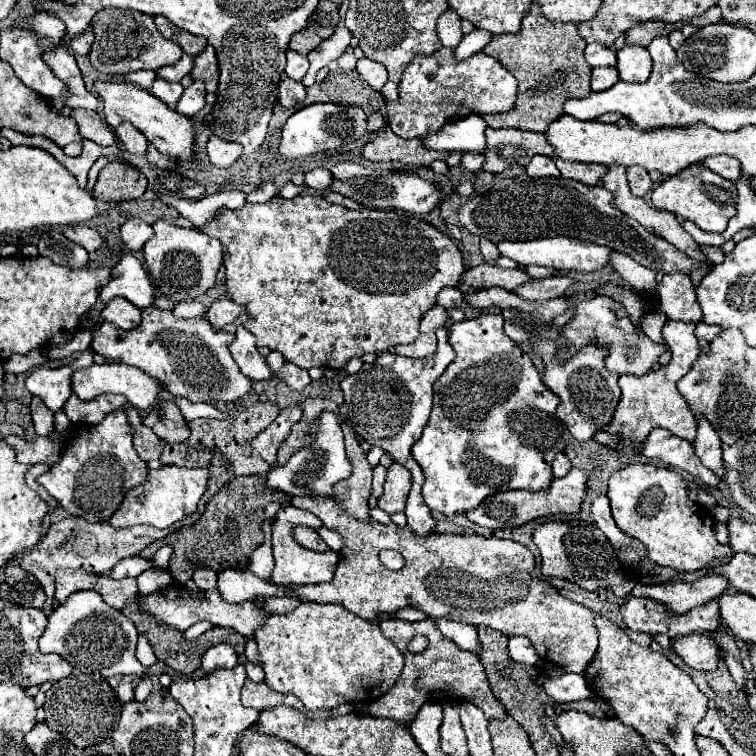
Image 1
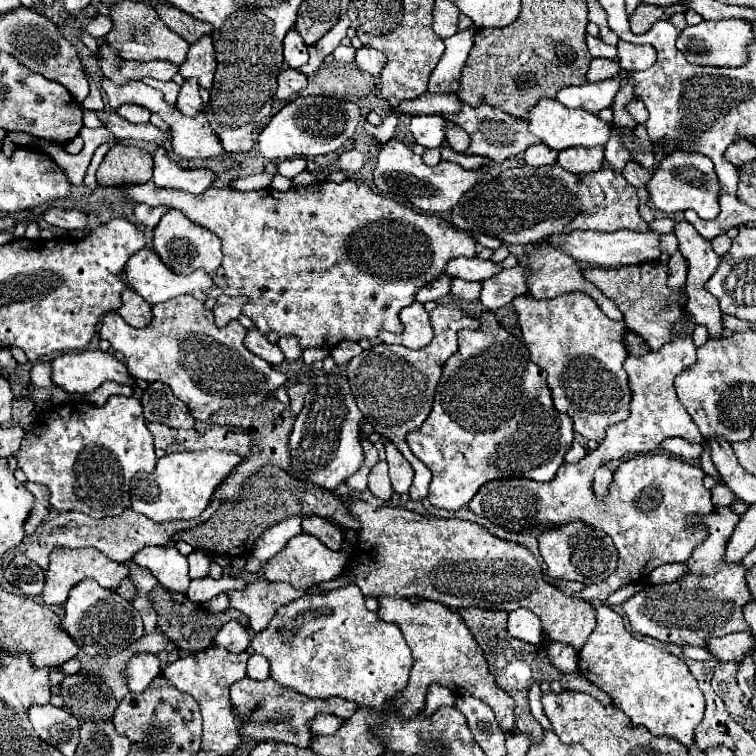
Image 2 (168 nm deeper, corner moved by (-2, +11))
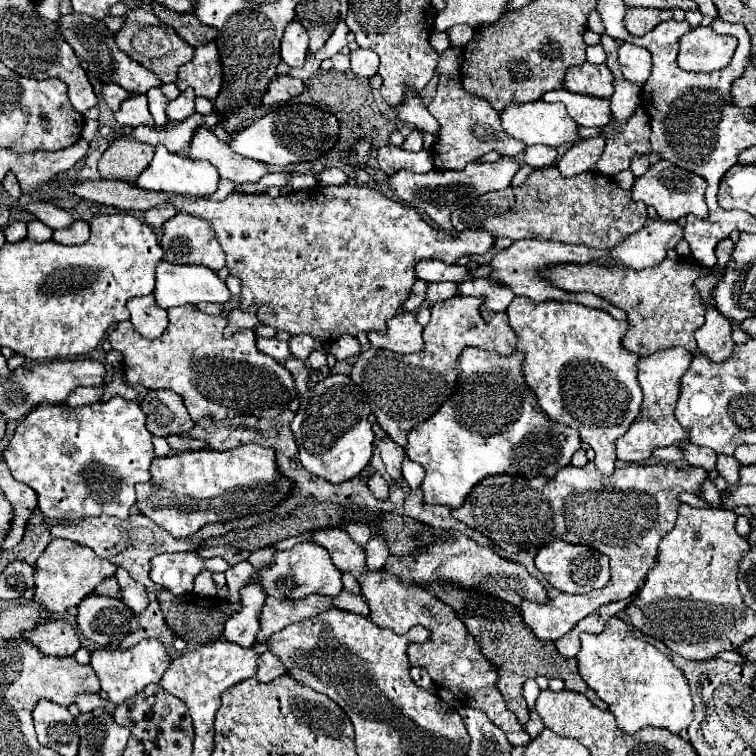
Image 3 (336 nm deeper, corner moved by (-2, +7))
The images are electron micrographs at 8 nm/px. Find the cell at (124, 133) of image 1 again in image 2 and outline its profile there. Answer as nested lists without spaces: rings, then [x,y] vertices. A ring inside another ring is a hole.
[[[125,104],[117,110],[117,114],[133,124],[149,124],[149,112],[141,106],[135,106],[135,104]]]

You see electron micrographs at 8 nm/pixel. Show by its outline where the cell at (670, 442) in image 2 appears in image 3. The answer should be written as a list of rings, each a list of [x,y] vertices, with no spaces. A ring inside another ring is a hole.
[[[659,446],[659,448],[653,448],[651,456],[657,458],[657,460],[663,460],[663,462],[679,462],[683,458],[683,454],[681,454],[681,450],[677,450],[677,446],[665,446],[665,448]]]

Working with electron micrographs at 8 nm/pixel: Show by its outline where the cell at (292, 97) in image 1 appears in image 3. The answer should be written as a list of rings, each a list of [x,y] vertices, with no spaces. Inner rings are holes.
[[[277,76],[277,78],[269,84],[269,88],[267,88],[267,92],[263,94],[263,100],[261,100],[261,102],[263,102],[265,106],[281,104],[281,102],[287,102],[287,100],[299,96],[299,94],[303,92],[303,88],[305,88],[303,82],[297,80],[297,78]]]

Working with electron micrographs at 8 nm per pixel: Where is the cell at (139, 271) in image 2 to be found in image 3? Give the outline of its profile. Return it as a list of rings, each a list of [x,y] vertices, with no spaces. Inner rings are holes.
[[[161,262],[157,266],[157,284],[153,296],[161,308],[219,302],[225,304],[231,294],[225,282],[205,266],[175,266]]]

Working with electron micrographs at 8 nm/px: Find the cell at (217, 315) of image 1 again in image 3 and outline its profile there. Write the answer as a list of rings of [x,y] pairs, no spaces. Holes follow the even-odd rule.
[[[237,308],[237,310],[231,310],[227,320],[229,320],[229,324],[227,324],[227,328],[225,328],[225,336],[227,336],[227,338],[233,336],[235,332],[243,330],[243,328],[255,330],[257,326],[261,326],[261,322],[257,320],[257,312],[255,312],[255,308],[247,308],[247,310]]]

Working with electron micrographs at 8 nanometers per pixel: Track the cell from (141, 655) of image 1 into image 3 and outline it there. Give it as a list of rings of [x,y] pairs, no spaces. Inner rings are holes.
[[[117,568],[115,578],[117,578],[117,584],[121,586],[123,602],[125,602],[133,612],[143,612],[143,610],[147,608],[145,588],[141,588],[141,584],[137,584],[135,580],[131,580],[129,574],[125,572],[125,568]]]

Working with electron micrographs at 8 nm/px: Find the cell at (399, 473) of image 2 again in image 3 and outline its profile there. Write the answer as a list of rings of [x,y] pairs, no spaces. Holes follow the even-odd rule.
[[[383,438],[377,442],[377,448],[381,452],[381,460],[385,464],[385,470],[387,474],[393,478],[393,480],[399,480],[401,478],[401,462],[405,458],[405,450],[395,444],[391,438]]]

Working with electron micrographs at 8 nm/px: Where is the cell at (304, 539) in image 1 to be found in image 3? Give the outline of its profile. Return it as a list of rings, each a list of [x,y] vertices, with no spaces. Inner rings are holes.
[[[323,528],[313,534],[313,542],[323,546],[329,554],[333,564],[341,572],[349,572],[361,586],[361,594],[365,596],[369,604],[369,618],[379,626],[379,628],[389,628],[395,634],[407,634],[413,626],[423,626],[431,632],[429,640],[423,644],[411,642],[407,648],[407,656],[411,666],[425,668],[433,682],[439,688],[447,688],[455,692],[461,704],[467,704],[469,708],[481,710],[495,726],[499,726],[507,740],[513,746],[527,746],[529,734],[523,730],[523,726],[517,722],[513,712],[509,712],[501,692],[497,690],[497,678],[499,672],[497,668],[481,654],[479,644],[473,640],[473,636],[467,632],[465,624],[457,618],[453,608],[439,598],[435,598],[429,590],[423,586],[413,586],[413,584],[403,584],[403,580],[391,572],[385,570],[367,570],[365,564],[365,548],[355,544],[353,538],[339,530],[339,528]]]

